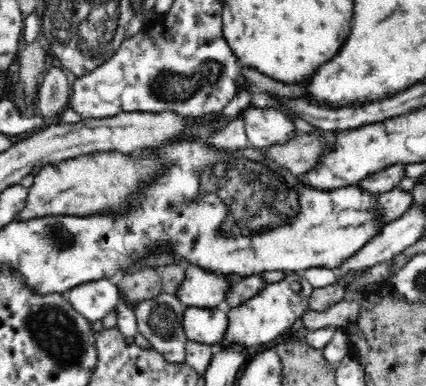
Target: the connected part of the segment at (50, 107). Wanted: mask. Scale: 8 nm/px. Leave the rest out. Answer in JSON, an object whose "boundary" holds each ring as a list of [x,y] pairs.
{"boundary":[[[48,68],[39,92],[39,115],[55,121],[71,104],[72,77],[63,68]]]}

